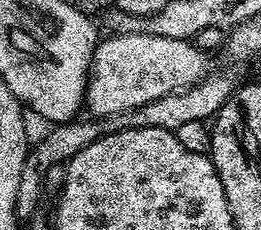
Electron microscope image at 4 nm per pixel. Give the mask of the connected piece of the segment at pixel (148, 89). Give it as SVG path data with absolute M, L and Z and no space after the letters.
M147 32L109 34L97 45L84 107L94 117L130 112L165 95L179 93L199 83L211 72L209 60L188 39L157 37Z

